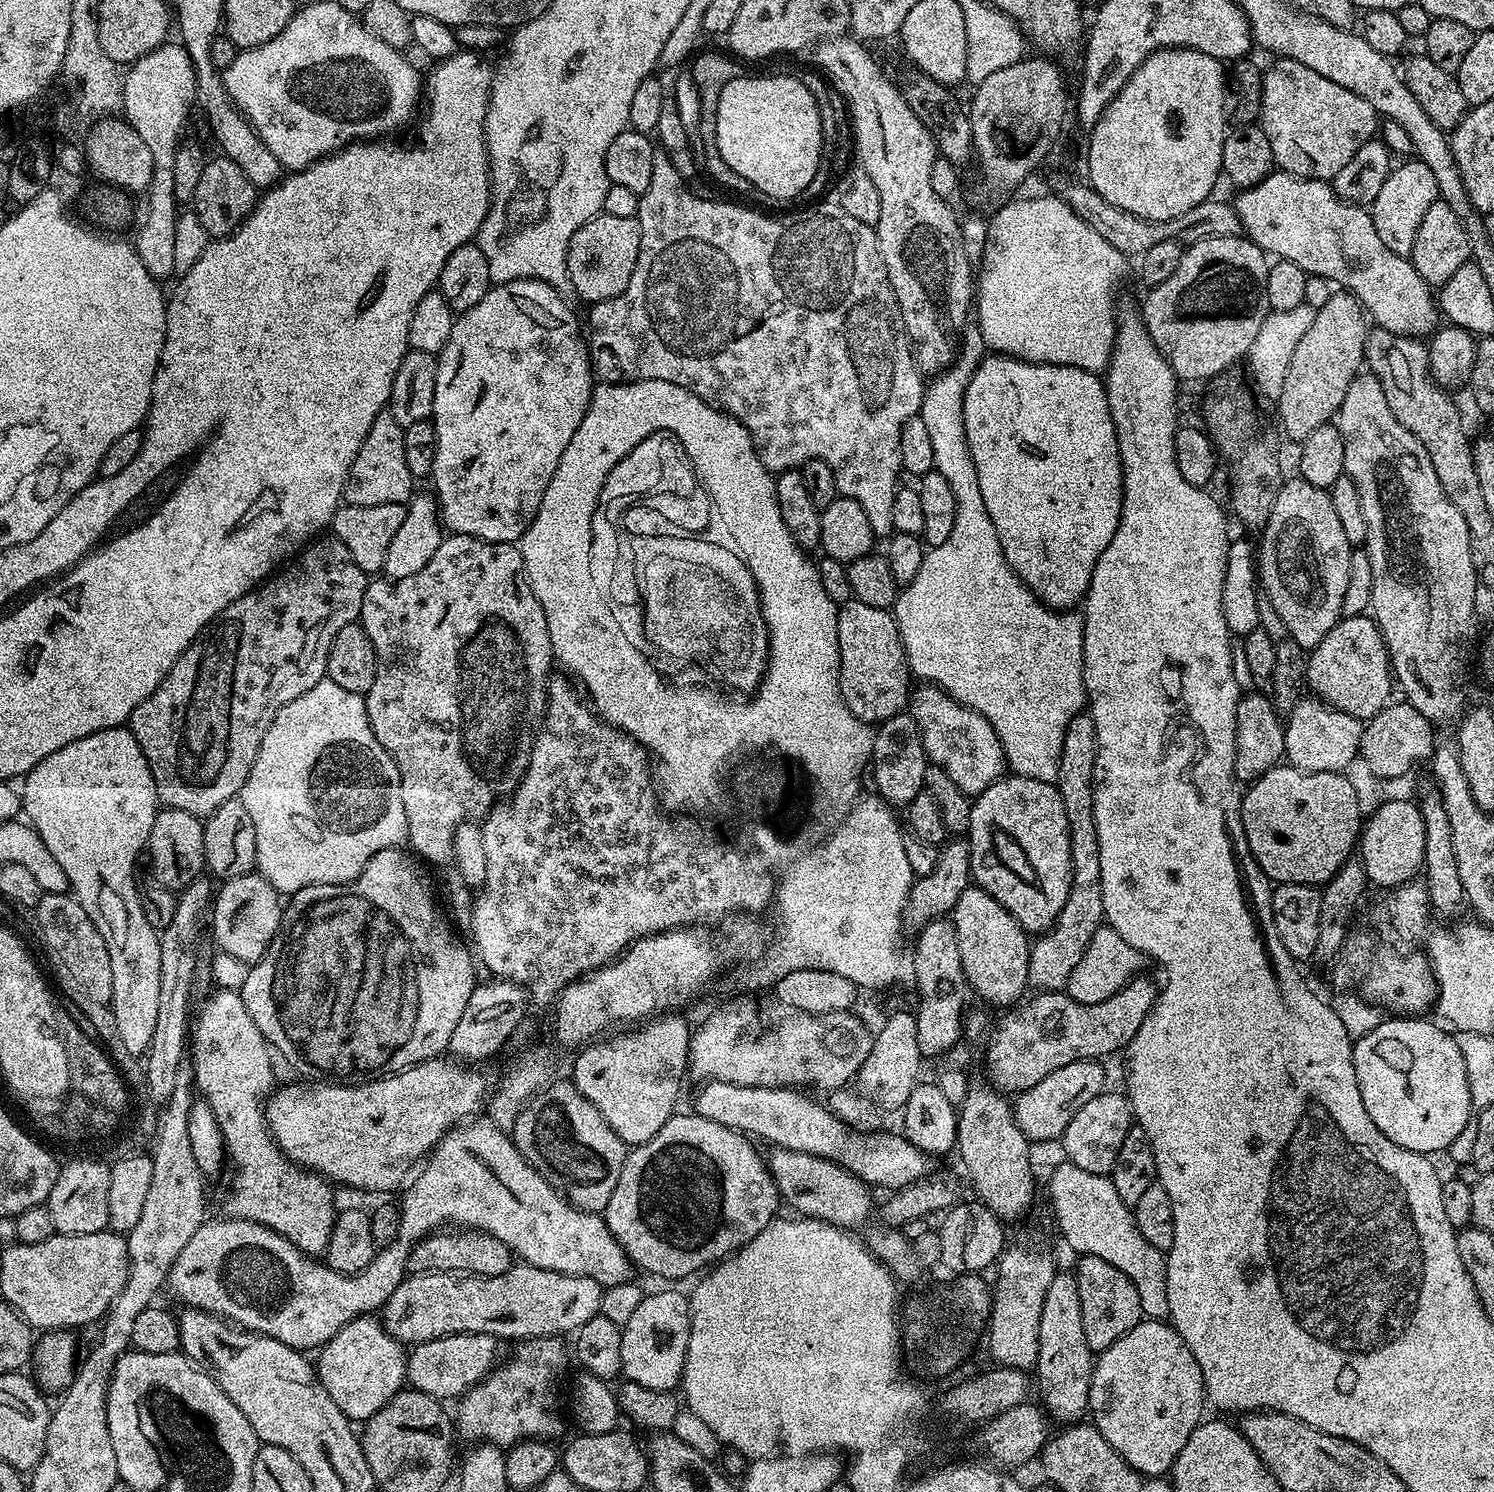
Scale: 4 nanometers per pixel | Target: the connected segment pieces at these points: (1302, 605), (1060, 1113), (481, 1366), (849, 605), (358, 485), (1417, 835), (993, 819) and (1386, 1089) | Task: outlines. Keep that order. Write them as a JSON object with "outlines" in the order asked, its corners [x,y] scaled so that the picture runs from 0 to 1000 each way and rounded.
{"outlines":[[[[865,320],[865,322],[860,321],[855,328],[855,334],[853,334],[853,342],[850,342],[850,347],[846,351],[845,359],[846,360],[844,361],[843,365],[842,362],[843,393],[850,401],[853,409],[855,409],[855,414],[858,414],[858,417],[861,417],[861,422],[863,422],[863,426],[865,426],[866,430],[869,430],[869,433],[871,433],[874,436],[880,435],[882,433],[882,430],[885,430],[885,428],[888,428],[888,425],[890,425],[892,420],[898,415],[897,412],[898,401],[901,401],[901,390],[904,387],[904,374],[906,369],[906,365],[901,361],[901,357],[898,356],[898,350],[896,347],[896,344],[893,342],[891,329],[888,327],[877,326],[877,323],[869,320]]],[[[722,710],[716,712],[716,714],[711,714],[711,717],[705,717],[705,720],[700,720],[695,728],[689,728],[689,731],[682,733],[679,737],[680,753],[689,765],[693,764],[707,764],[712,762],[714,755],[716,755],[716,749],[730,739],[730,736],[740,731],[739,716],[736,710]]],[[[304,894],[278,901],[272,907],[272,927],[278,932],[288,934],[295,940],[305,939],[321,927],[333,914],[333,896],[325,894]]],[[[572,401],[561,408],[561,436],[562,436],[562,462],[564,468],[576,485],[579,487],[588,487],[596,480],[606,477],[609,469],[608,461],[608,445],[609,440],[605,434],[604,422],[600,420],[599,412],[594,408],[580,406],[580,403]]],[[[256,275],[250,280],[250,286],[248,286],[248,291],[245,291],[245,296],[242,296],[242,302],[240,302],[240,307],[234,312],[234,318],[230,324],[230,338],[237,339],[256,339],[256,338],[272,338],[277,332],[277,320],[274,318],[274,312],[272,312],[272,304],[269,299],[270,287],[261,275]]],[[[929,536],[924,539],[918,544],[918,548],[914,549],[909,564],[909,576],[913,580],[916,590],[919,593],[931,597],[938,592],[947,590],[951,586],[953,581],[953,570],[954,570],[954,554],[952,551],[950,538],[942,536]]],[[[679,519],[670,520],[651,536],[647,562],[649,567],[651,590],[655,595],[669,605],[686,625],[701,625],[708,615],[711,607],[714,607],[714,602],[716,602],[718,593],[716,556],[714,551],[714,540],[711,540],[711,535],[707,526]]],[[[926,682],[921,689],[917,690],[913,695],[908,696],[905,701],[906,706],[906,720],[909,723],[909,731],[912,733],[912,741],[914,741],[914,747],[917,747],[917,749],[920,749],[920,755],[922,755],[922,757],[925,757],[925,760],[928,760],[928,763],[930,763],[930,765],[936,765],[936,768],[938,768],[941,771],[946,771],[954,773],[959,773],[959,772],[966,773],[973,765],[981,761],[982,755],[987,748],[987,743],[984,739],[984,728],[981,725],[981,712],[979,712],[979,704],[976,704],[975,700],[975,694],[971,693],[969,694],[965,690],[957,684],[953,684],[956,682]]]]}

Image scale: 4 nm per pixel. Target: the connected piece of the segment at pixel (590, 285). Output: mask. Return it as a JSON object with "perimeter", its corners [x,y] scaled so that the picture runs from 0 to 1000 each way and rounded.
{"perimeter":[[[404,143],[398,145],[392,151],[382,160],[380,168],[380,189],[394,204],[416,198],[422,192],[422,184],[424,184],[424,176],[427,176],[428,167],[428,149],[425,145],[411,146]]]}

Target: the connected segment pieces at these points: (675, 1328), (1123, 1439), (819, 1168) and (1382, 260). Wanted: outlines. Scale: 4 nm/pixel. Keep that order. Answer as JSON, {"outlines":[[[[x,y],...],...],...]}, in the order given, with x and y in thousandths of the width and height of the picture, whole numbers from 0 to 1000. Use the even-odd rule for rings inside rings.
{"outlines":[[[[436,866],[431,869],[431,872],[424,878],[422,886],[416,888],[416,916],[417,922],[420,924],[427,926],[427,929],[435,929],[435,932],[449,933],[456,927],[459,913],[459,905],[462,899],[462,871],[455,866]]],[[[764,884],[759,891],[751,894],[746,902],[733,910],[728,935],[730,954],[744,971],[766,989],[784,987],[794,964],[807,951],[806,944],[805,918],[784,887]]],[[[517,769],[517,773],[513,773],[513,779],[514,786],[517,788],[519,797],[522,799],[522,804],[525,808],[531,810],[531,813],[542,818],[552,818],[554,820],[567,821],[568,815],[578,815],[584,807],[582,794],[576,791],[572,786],[568,786],[563,781],[554,778],[545,773],[534,773],[533,771],[527,771]]],[[[852,114],[847,121],[838,126],[832,127],[828,131],[830,132],[826,134],[826,139],[832,158],[847,170],[866,176],[866,178],[871,178],[876,185],[884,185],[896,192],[898,190],[900,196],[910,202],[918,216],[922,220],[948,227],[958,226],[961,222],[963,204],[959,194],[949,184],[949,181],[946,181],[943,172],[933,170],[933,168],[929,167],[925,160],[922,160],[918,141],[909,137],[902,137],[895,131],[890,121],[875,121],[863,115]]]]}

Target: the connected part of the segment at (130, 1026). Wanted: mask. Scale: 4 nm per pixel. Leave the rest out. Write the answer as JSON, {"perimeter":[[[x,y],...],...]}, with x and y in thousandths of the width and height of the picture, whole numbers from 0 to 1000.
{"perimeter":[[[85,487],[72,488],[58,495],[52,495],[52,497],[47,497],[28,508],[28,511],[15,521],[15,533],[15,546],[18,552],[24,556],[28,564],[31,564],[31,570],[39,575],[39,580],[44,583],[48,600],[51,601],[55,610],[60,613],[60,618],[66,621],[66,626],[68,626],[71,637],[74,637],[74,675],[76,692],[87,707],[96,708],[102,702],[103,688],[106,685],[106,661],[108,653],[107,625],[98,618],[88,588],[95,572],[98,569],[106,544],[104,527],[98,505],[95,505],[95,500],[92,500],[90,492]]]}

